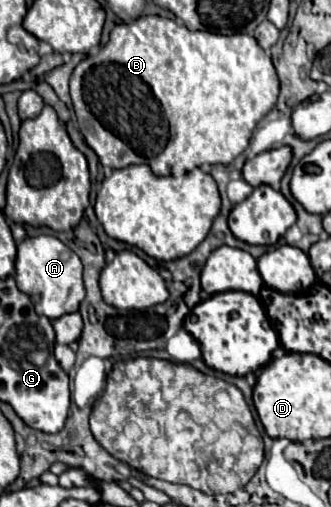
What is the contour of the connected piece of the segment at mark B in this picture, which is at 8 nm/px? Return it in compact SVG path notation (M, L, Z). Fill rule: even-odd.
M141 16L131 24L117 24L111 32L109 42L99 50L99 54L81 60L71 74L71 100L73 100L73 110L77 114L79 130L87 146L99 156L99 162L111 170L125 168L131 164L147 164L155 176L181 176L203 164L225 164L225 166L231 164L249 146L257 122L269 110L273 110L273 106L277 104L277 96L279 96L279 78L275 66L271 58L261 50L261 46L257 46L257 40L253 36L249 34L223 36L213 32L191 32L183 24L161 16Z

